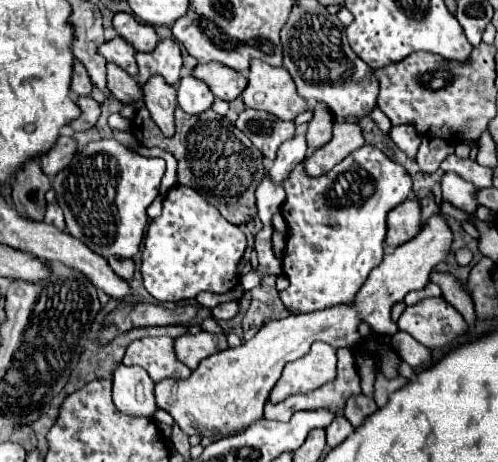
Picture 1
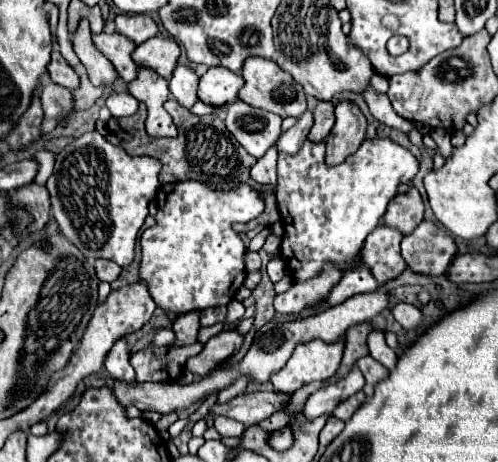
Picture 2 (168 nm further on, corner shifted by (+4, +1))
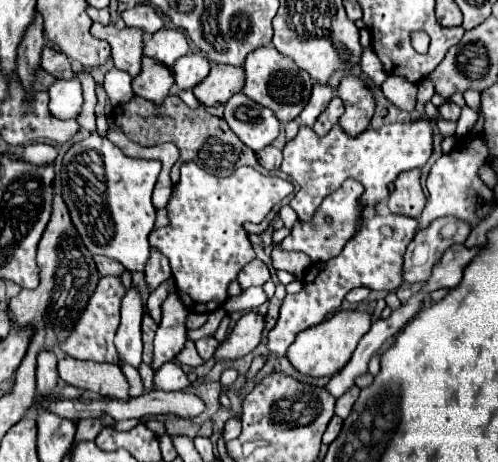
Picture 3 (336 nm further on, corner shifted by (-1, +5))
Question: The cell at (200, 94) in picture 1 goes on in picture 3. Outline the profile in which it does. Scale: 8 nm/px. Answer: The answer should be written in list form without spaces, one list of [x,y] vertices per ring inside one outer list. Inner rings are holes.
[[[188,53],[174,63],[172,71],[180,89],[192,89],[210,73],[210,61],[202,53]]]

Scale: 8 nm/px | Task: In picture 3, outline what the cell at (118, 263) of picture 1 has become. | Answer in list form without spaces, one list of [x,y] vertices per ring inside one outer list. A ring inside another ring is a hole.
[[[98,255],[98,257],[94,257],[94,263],[96,263],[100,275],[122,275],[122,271],[124,271],[124,267],[118,265],[118,261],[114,261],[110,257]]]

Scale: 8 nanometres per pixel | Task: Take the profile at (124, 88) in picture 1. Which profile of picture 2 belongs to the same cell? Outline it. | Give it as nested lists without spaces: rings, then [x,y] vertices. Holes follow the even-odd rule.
[[[83,19],[73,35],[73,49],[79,57],[79,61],[87,67],[89,79],[93,85],[97,87],[111,87],[113,81],[117,79],[117,71],[113,69],[113,63],[101,53],[97,51],[97,47],[91,41],[91,31],[89,31],[89,23]]]

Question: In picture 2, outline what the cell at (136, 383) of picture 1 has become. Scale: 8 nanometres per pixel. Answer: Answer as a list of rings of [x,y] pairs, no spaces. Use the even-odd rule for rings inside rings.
[[[119,339],[113,349],[109,351],[107,359],[105,359],[105,369],[109,373],[111,379],[115,381],[125,381],[125,383],[137,383],[135,379],[135,371],[129,363],[129,349],[125,345],[123,339]]]

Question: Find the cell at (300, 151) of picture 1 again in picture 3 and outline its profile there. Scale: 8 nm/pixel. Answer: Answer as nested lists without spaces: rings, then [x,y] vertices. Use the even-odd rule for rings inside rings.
[[[316,83],[312,89],[312,97],[308,101],[308,105],[304,107],[304,111],[300,113],[300,123],[302,125],[314,125],[314,121],[318,119],[318,115],[328,107],[328,103],[332,101],[332,97],[336,95],[336,91],[326,83]]]

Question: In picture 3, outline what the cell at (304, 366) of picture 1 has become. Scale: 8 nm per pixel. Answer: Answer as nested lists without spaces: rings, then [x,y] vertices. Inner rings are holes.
[[[338,311],[336,315],[322,321],[320,325],[314,325],[314,327],[298,333],[296,341],[288,349],[288,359],[304,375],[332,377],[350,361],[362,335],[366,335],[370,331],[370,325],[372,325],[372,317],[366,311]]]

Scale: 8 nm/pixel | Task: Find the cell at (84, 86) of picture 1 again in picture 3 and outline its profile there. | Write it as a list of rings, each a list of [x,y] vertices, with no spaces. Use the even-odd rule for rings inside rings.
[[[42,47],[42,69],[58,79],[72,79],[74,77],[68,57],[54,51],[52,47]]]

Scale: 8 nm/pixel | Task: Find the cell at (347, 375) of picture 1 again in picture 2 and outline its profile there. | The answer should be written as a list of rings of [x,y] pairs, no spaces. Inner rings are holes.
[[[257,391],[257,393],[237,395],[235,399],[223,405],[213,405],[211,413],[227,415],[249,427],[249,425],[257,425],[259,421],[271,417],[275,411],[281,411],[285,405],[289,405],[289,401],[291,401],[291,395],[287,393]]]

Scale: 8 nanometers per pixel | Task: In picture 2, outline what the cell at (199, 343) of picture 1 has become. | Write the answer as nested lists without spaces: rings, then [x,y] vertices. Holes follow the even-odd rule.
[[[235,329],[229,331],[221,331],[219,335],[211,337],[205,345],[203,351],[197,357],[191,357],[187,361],[187,369],[195,375],[195,377],[203,377],[207,375],[211,369],[215,369],[219,363],[227,361],[231,355],[235,355],[239,351],[243,343],[243,335],[239,335]]]

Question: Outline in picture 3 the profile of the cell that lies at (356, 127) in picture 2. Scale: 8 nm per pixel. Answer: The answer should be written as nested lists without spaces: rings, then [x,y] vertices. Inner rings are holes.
[[[346,75],[342,77],[336,93],[346,107],[344,115],[340,117],[340,125],[346,133],[360,135],[370,125],[370,119],[376,109],[376,101],[370,87],[366,85],[366,81],[354,75]]]

